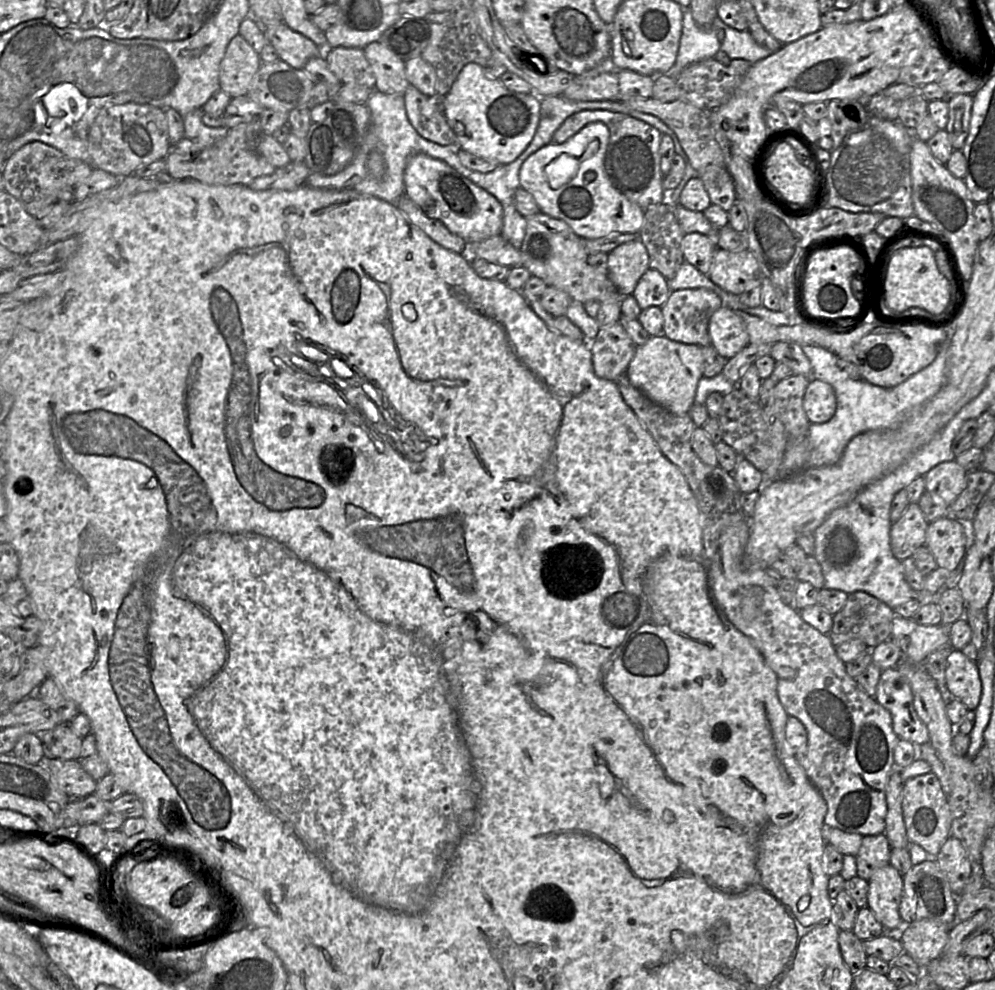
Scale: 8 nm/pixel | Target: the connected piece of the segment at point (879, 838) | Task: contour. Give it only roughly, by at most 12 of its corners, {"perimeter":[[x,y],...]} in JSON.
{"perimeter":[[885,834],[863,836],[856,858],[857,876],[869,880],[890,864]]}

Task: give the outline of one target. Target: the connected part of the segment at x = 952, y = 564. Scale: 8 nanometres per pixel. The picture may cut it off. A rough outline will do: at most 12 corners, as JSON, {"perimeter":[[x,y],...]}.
{"perimeter":[[947,516],[928,524],[925,544],[952,572],[965,557],[968,526]]}

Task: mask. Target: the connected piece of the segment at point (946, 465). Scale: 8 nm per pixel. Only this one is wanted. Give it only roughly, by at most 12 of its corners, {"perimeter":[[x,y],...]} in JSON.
{"perimeter":[[956,460],[924,476],[925,490],[950,506],[965,489],[967,475]]}

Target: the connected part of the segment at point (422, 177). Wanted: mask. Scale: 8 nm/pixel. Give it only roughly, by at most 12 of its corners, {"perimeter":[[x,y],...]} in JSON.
{"perimeter":[[409,158],[404,195],[467,244],[502,232],[500,202],[445,162]]}

